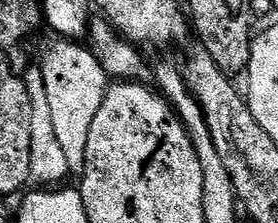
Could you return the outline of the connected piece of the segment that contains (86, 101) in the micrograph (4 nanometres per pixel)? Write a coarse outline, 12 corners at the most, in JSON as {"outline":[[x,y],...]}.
{"outline":[[54,41],[41,60],[66,169],[82,176],[109,89],[95,53]]}

